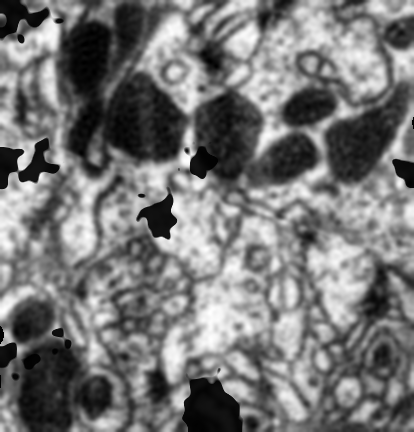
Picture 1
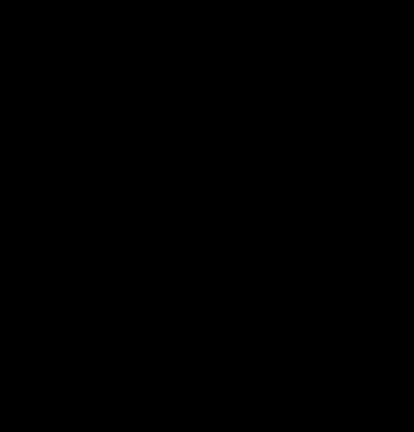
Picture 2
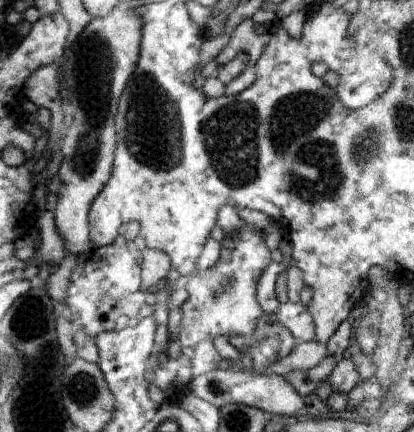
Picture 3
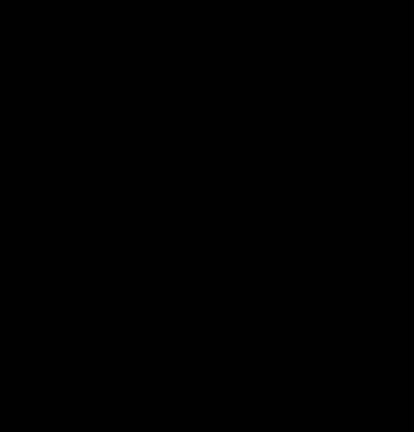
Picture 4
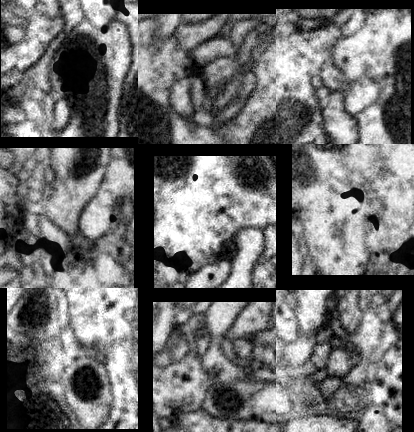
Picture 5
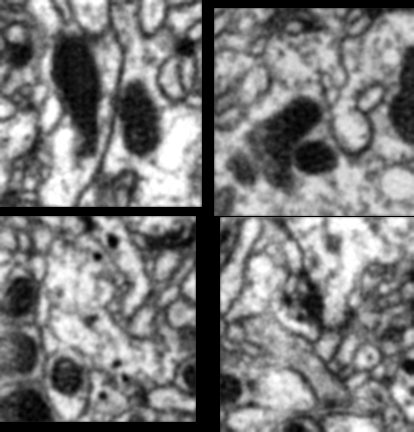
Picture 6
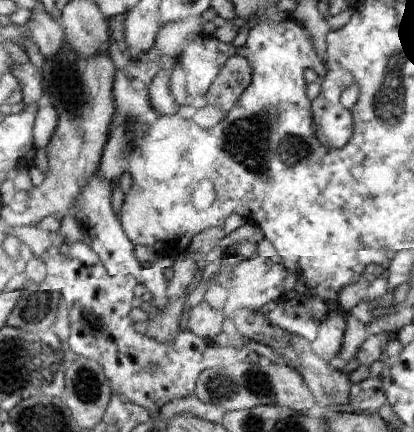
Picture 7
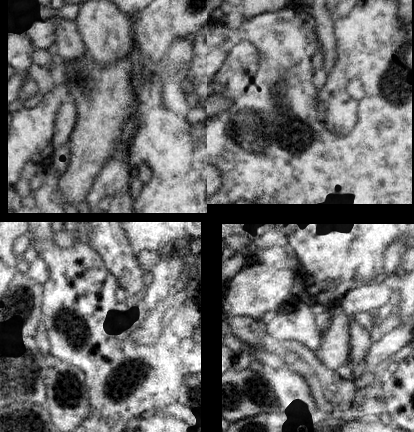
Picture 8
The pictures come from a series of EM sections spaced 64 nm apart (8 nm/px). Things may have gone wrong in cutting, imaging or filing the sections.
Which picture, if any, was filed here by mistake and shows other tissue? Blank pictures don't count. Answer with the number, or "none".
none

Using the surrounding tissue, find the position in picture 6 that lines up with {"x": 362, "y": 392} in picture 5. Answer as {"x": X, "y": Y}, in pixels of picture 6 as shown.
{"x": 387, "y": 391}

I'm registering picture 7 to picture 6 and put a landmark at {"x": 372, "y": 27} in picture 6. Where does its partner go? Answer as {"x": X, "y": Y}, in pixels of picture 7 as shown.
{"x": 354, "y": 21}

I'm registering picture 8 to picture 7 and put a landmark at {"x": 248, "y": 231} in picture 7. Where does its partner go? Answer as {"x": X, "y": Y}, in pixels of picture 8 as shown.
{"x": 274, "y": 238}

